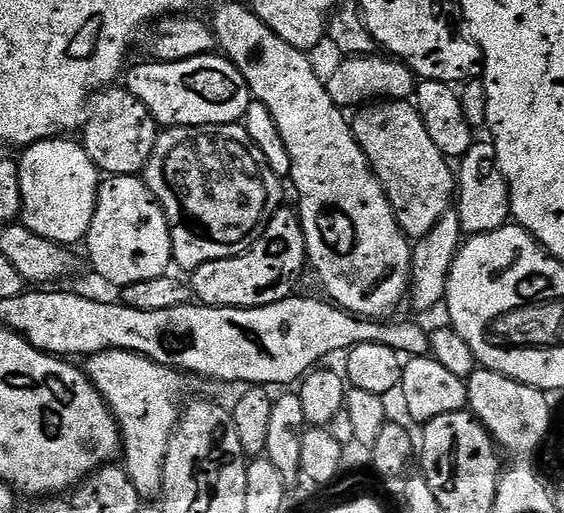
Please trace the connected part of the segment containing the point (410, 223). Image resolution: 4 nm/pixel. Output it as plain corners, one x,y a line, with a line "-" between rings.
379,100
374,104
364,105
358,113
360,114
353,118
355,139
365,152
372,172
383,185
399,227
408,239
424,238
429,228
433,228
433,224
437,224
437,220
441,220
441,216
445,216
445,212
452,209
453,199
457,194
457,174
452,163
437,148
437,144
433,144
429,132
425,132
421,116
410,101

